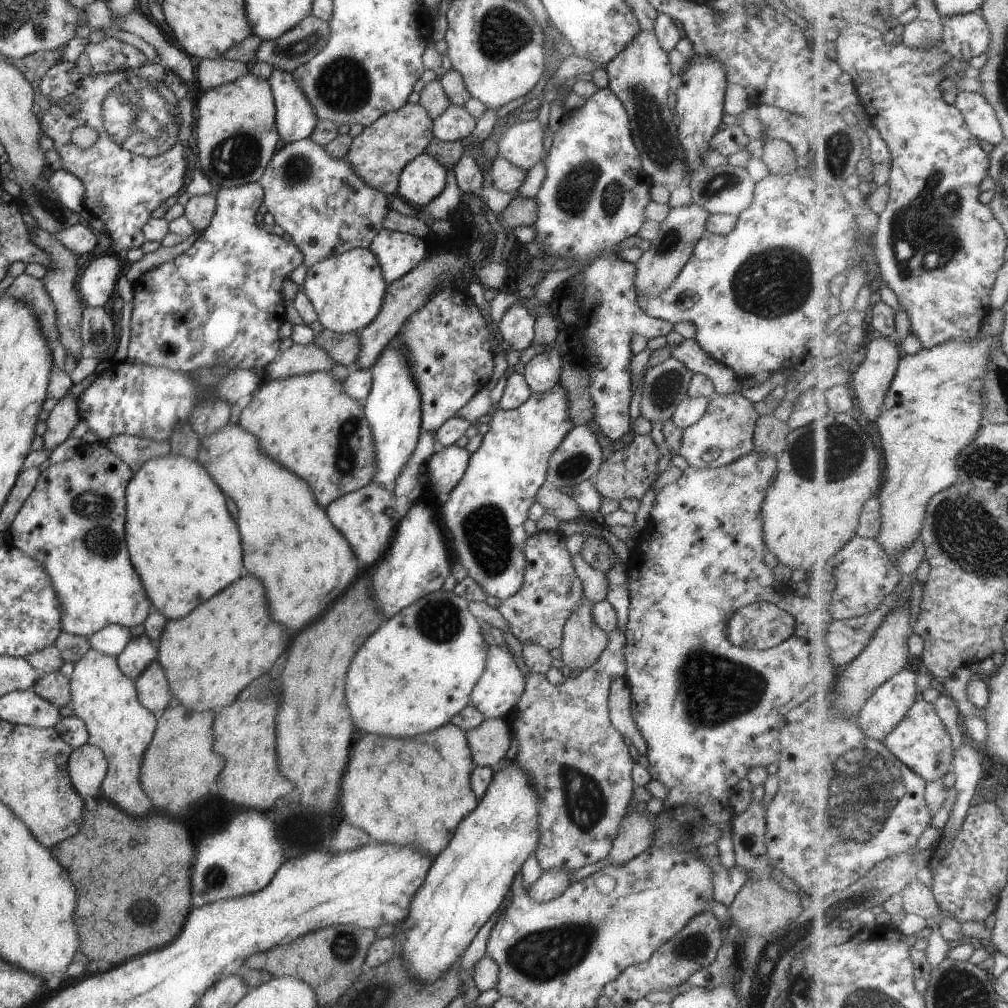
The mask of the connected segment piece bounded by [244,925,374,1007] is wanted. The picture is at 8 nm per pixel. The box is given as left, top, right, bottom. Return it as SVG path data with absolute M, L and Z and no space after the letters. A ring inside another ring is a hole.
M331 925L298 936L283 946L253 953L246 958L244 968L266 970L273 977L299 977L311 985L318 1006L329 1007L360 975L366 952L373 939L373 929L362 929L353 925Z

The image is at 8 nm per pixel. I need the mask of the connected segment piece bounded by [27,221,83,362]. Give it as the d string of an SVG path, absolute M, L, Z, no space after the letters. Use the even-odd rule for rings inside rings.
M27 221L29 240L35 246L38 246L49 257L46 271L42 276L44 289L53 303L56 314L56 332L58 341L64 346L66 352L75 358L75 361L81 358L80 348L82 342L80 339L80 320L82 317L83 304L75 291L75 278L77 278L77 266L75 261L77 256L73 254L64 244L61 244L51 233L40 229Z

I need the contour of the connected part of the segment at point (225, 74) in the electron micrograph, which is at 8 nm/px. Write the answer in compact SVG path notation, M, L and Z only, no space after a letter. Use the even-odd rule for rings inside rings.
M225 57L200 59L194 71L195 84L198 90L206 91L231 82L248 72L245 63L229 60Z

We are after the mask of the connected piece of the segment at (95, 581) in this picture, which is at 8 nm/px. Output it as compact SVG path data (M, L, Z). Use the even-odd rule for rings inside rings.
M103 442L83 444L69 460L49 465L39 473L37 482L7 530L7 543L34 558L49 575L60 606L60 630L89 637L103 627L117 623L129 628L147 618L153 608L127 556L124 538L126 508L124 490L132 470Z

